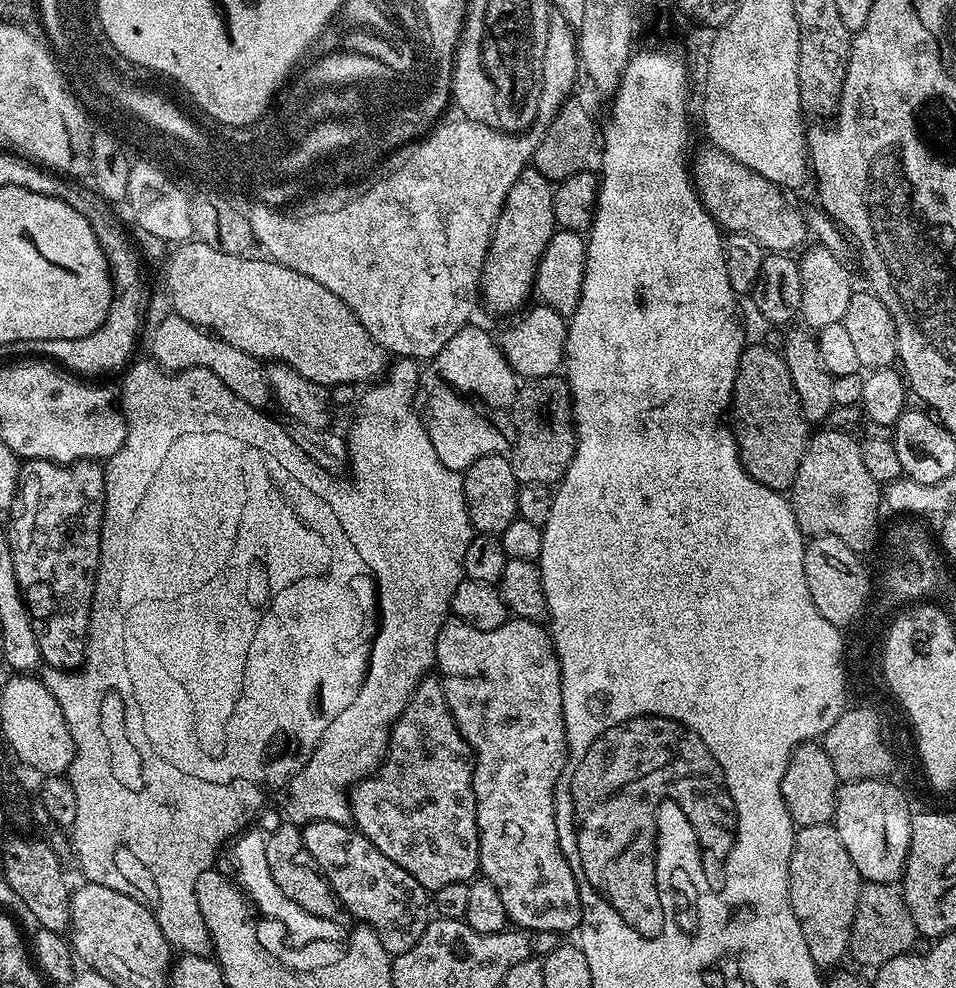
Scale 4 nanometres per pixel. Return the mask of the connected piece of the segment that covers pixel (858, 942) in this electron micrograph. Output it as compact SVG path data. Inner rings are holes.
M865 883L858 894L858 910L854 910L854 926L848 943L851 959L856 959L860 964L869 964L869 969L875 970L890 962L890 958L911 953L916 940L918 933L914 918L910 918L903 891L896 884Z

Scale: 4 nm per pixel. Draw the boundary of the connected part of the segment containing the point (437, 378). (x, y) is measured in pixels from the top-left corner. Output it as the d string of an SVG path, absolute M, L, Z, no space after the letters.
M475 323L465 324L438 354L423 365L420 374L420 391L418 393L418 411L420 421L424 423L426 434L434 446L434 454L450 470L463 473L478 458L486 454L504 454L511 449L514 439L512 430L512 403L516 400L518 377L508 365L504 351L499 343L484 328L475 328Z

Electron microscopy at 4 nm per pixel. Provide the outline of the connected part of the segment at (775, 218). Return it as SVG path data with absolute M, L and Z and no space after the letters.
M718 146L704 148L697 156L695 153L690 160L690 171L692 185L696 188L696 193L700 195L702 206L714 217L725 233L746 234L750 238L754 238L754 242L758 242L765 253L792 254L795 253L795 248L803 249L805 247L804 239L808 240L810 235L802 211L799 207L795 208L784 197L787 195L779 184L771 184L766 178L762 178L762 174L751 172L746 166L742 166L742 162L738 162Z

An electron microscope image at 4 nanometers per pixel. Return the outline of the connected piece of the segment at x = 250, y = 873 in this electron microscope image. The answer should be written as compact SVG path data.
M252 828L238 836L242 842L236 842L230 850L238 876L238 878L236 877L237 883L240 882L265 919L274 921L280 926L282 924L286 928L291 947L297 950L318 941L340 942L343 939L342 932L344 932L341 925L330 919L318 918L316 915L310 914L309 911L304 910L286 894L283 894L281 888L274 882L266 859L265 835L259 829Z

